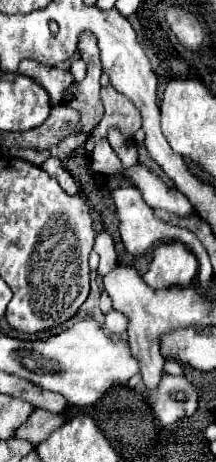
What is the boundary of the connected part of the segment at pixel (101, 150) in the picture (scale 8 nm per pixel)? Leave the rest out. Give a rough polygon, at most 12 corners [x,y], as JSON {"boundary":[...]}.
{"boundary":[[106,140],[96,144],[92,168],[110,176],[122,168]]}

